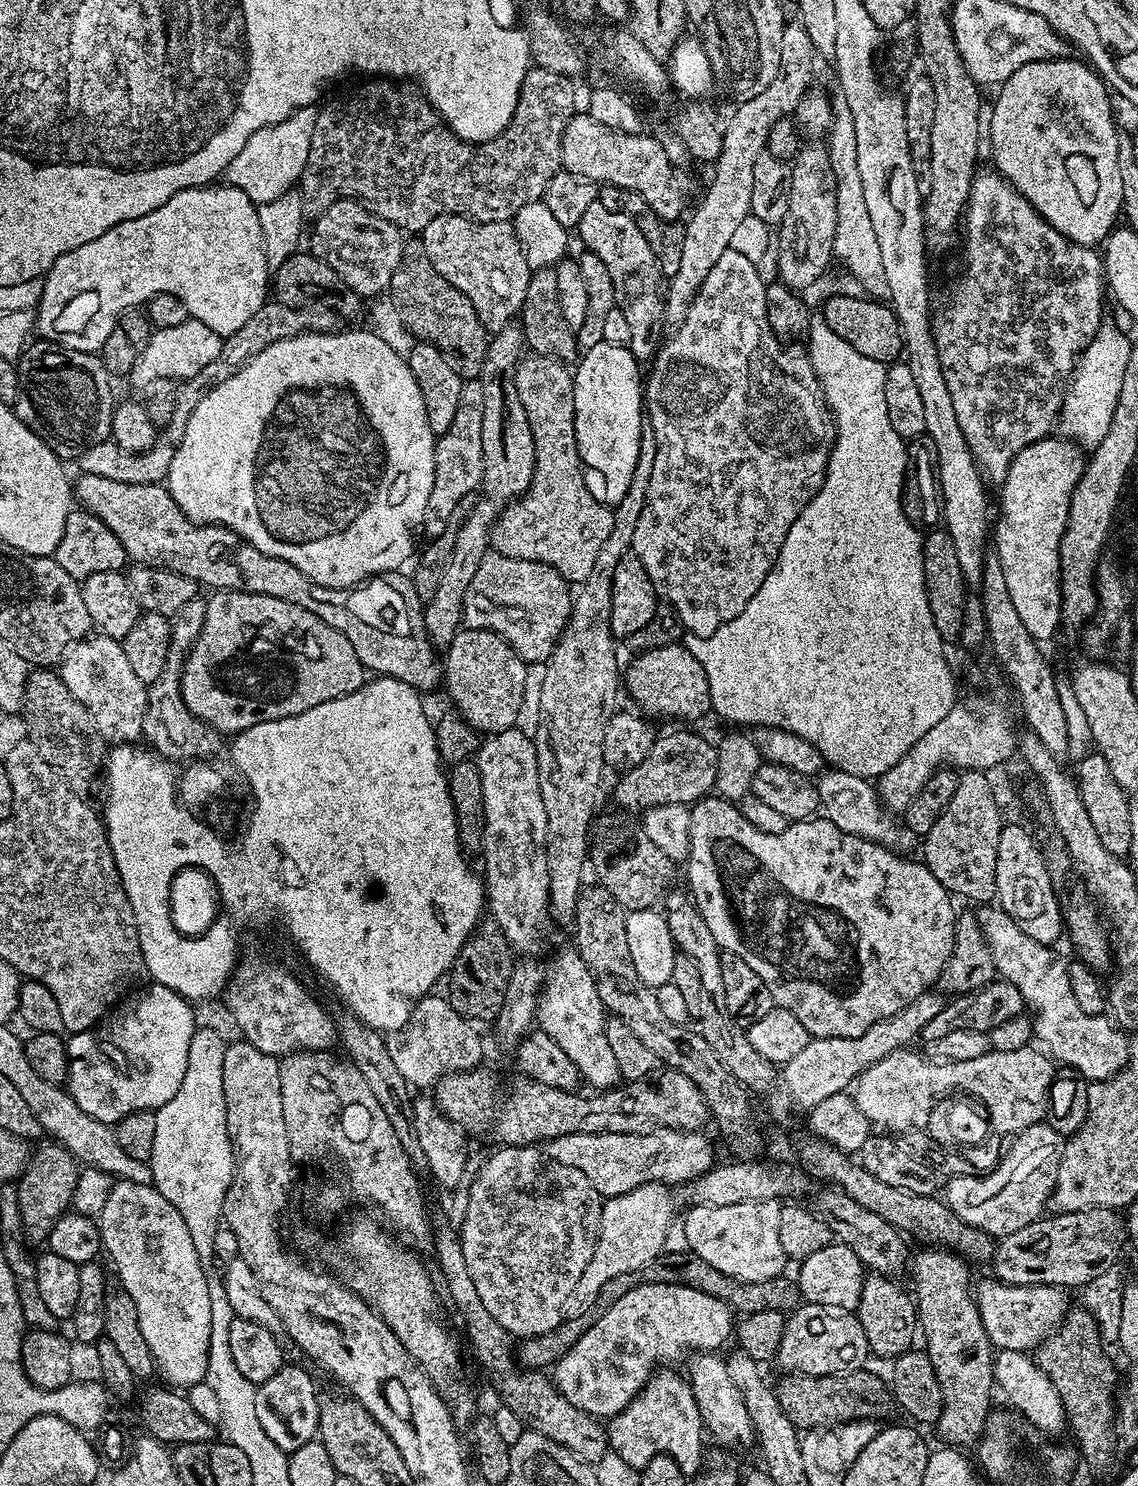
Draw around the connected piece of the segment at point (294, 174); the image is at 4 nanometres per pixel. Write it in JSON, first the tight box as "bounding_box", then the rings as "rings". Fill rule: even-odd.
{"bounding_box":[227,107,316,206],"rings":[[[315,107],[303,108],[270,128],[258,130],[258,134],[250,134],[246,146],[242,146],[234,162],[228,164],[227,183],[242,190],[258,206],[292,190],[306,166],[316,113]]]}

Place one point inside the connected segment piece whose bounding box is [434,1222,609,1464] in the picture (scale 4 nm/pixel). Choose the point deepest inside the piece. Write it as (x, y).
(532, 1396)

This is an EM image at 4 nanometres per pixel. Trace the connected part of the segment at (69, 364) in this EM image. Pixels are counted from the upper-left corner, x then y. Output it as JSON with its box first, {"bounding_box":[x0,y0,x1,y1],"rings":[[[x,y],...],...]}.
{"bounding_box":[14,338,112,461],"rings":[[[36,338],[23,349],[16,364],[18,374],[18,394],[14,411],[20,421],[61,461],[75,461],[90,446],[98,446],[98,442],[109,439],[112,435],[112,384],[110,373],[106,370],[103,359],[91,352],[79,352],[63,344],[56,344],[52,340]]]}

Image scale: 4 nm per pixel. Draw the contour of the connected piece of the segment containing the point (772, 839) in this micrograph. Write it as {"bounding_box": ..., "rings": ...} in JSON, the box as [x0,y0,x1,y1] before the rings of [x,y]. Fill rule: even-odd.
{"bounding_box":[686,794,958,1038],"rings":[[[709,794],[696,801],[690,808],[690,850],[686,867],[688,867],[688,888],[690,899],[696,909],[706,918],[706,926],[710,934],[714,934],[714,942],[718,942],[721,952],[738,954],[742,962],[754,969],[754,974],[766,982],[766,990],[770,990],[770,998],[775,1007],[790,1010],[802,1026],[806,1026],[809,1037],[822,1038],[858,1038],[858,1034],[866,1034],[874,1022],[882,1022],[882,1018],[890,1018],[890,1014],[898,1014],[918,994],[929,991],[939,981],[942,970],[954,950],[954,928],[958,908],[955,908],[953,897],[930,874],[930,870],[919,859],[903,860],[891,847],[875,844],[854,834],[846,834],[834,826],[826,818],[798,820],[789,823],[782,834],[766,834],[766,830],[758,830],[754,822],[746,822],[739,807],[733,801]]]}

